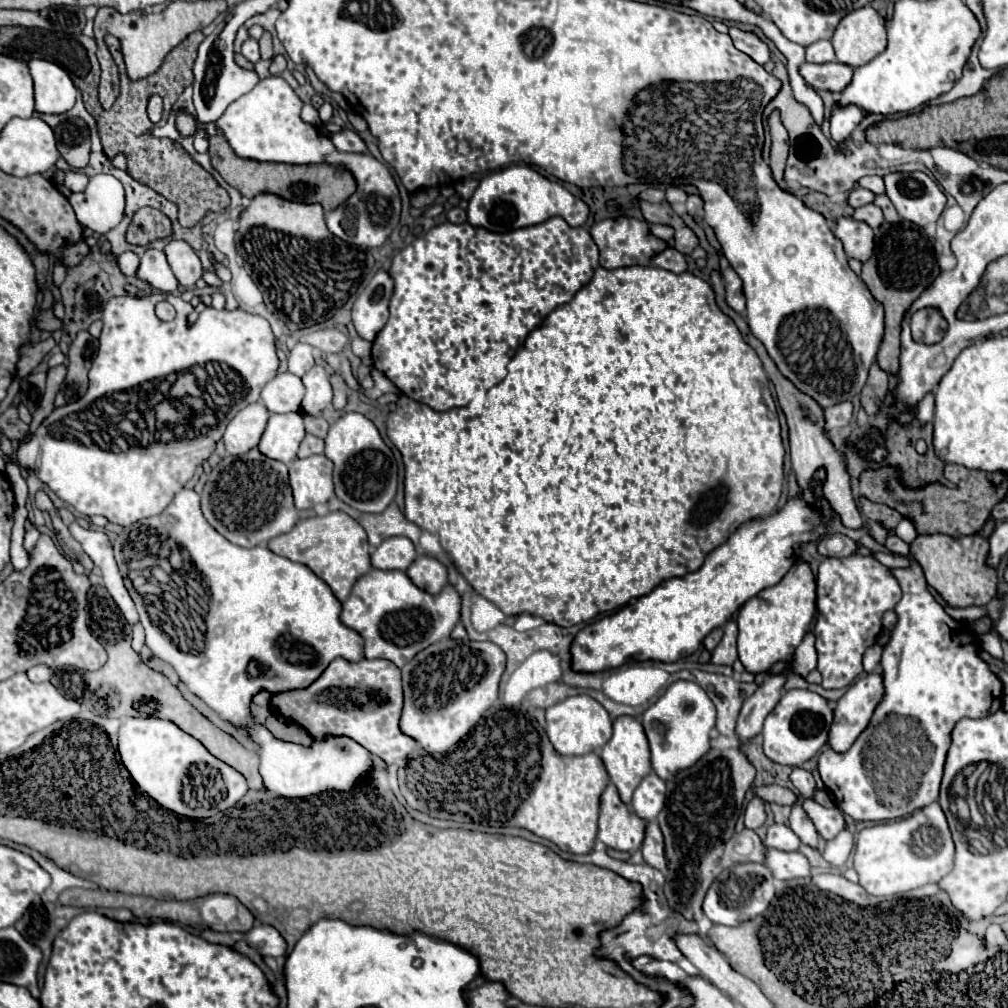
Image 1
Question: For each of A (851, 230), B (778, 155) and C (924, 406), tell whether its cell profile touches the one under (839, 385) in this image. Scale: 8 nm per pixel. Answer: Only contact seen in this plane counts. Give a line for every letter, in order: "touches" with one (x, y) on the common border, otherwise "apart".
A: touches (839, 239)
B: touches (774, 178)
C: apart

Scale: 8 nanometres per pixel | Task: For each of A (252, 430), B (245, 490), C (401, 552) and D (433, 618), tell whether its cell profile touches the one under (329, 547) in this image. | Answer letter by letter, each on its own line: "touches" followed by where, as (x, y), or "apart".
A: apart
B: touches (284, 532)
C: touches (369, 558)
D: touches (354, 583)

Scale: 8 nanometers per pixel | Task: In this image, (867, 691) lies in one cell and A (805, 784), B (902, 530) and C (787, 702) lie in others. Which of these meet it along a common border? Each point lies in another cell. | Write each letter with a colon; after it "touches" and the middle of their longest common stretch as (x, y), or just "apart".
A: apart
B: apart
C: touches (830, 724)

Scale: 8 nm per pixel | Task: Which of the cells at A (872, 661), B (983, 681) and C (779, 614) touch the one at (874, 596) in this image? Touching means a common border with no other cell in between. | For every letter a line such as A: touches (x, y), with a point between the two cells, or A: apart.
A: touches (864, 653)
B: touches (899, 587)
C: touches (815, 595)

